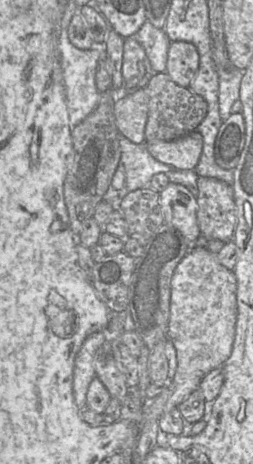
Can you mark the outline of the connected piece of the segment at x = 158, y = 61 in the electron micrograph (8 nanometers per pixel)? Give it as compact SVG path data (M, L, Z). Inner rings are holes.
M146 21L141 28L128 37L141 44L155 73L166 71L168 49L171 41L163 29Z

